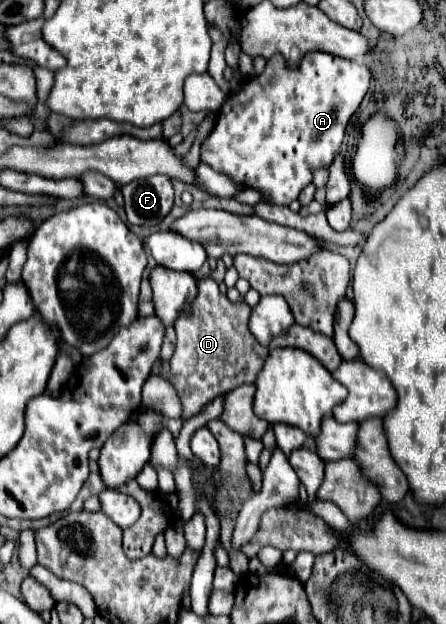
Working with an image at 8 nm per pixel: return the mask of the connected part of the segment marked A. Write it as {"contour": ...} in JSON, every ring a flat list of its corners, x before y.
{"contour":[[311,51,295,69,285,67,281,55,273,55,261,75,243,77,241,89,225,97,211,135,201,145,201,163,225,171,237,183,261,191,271,205,289,205,311,183,313,171,327,169,341,147,345,127,369,91,371,73,357,61,341,59,323,51]]}

